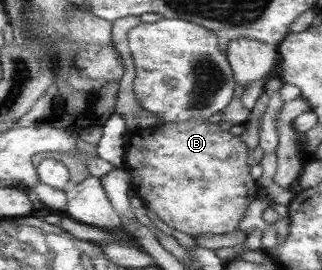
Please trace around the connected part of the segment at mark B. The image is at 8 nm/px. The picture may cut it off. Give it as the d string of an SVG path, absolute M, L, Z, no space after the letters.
M189 119L181 123L160 120L157 127L149 127L133 134L127 144L125 168L131 174L133 188L161 221L190 236L228 234L237 230L245 219L249 205L260 197L261 185L251 177L252 149L240 136L223 131L220 125L207 119Z

